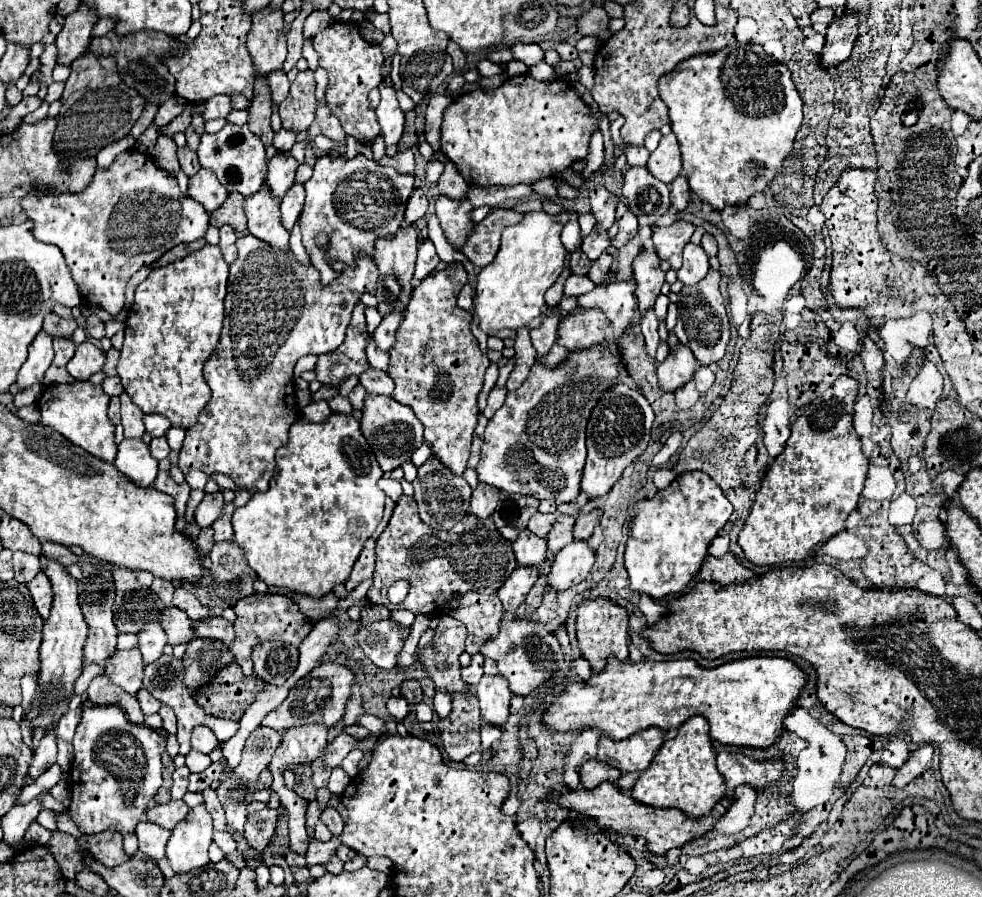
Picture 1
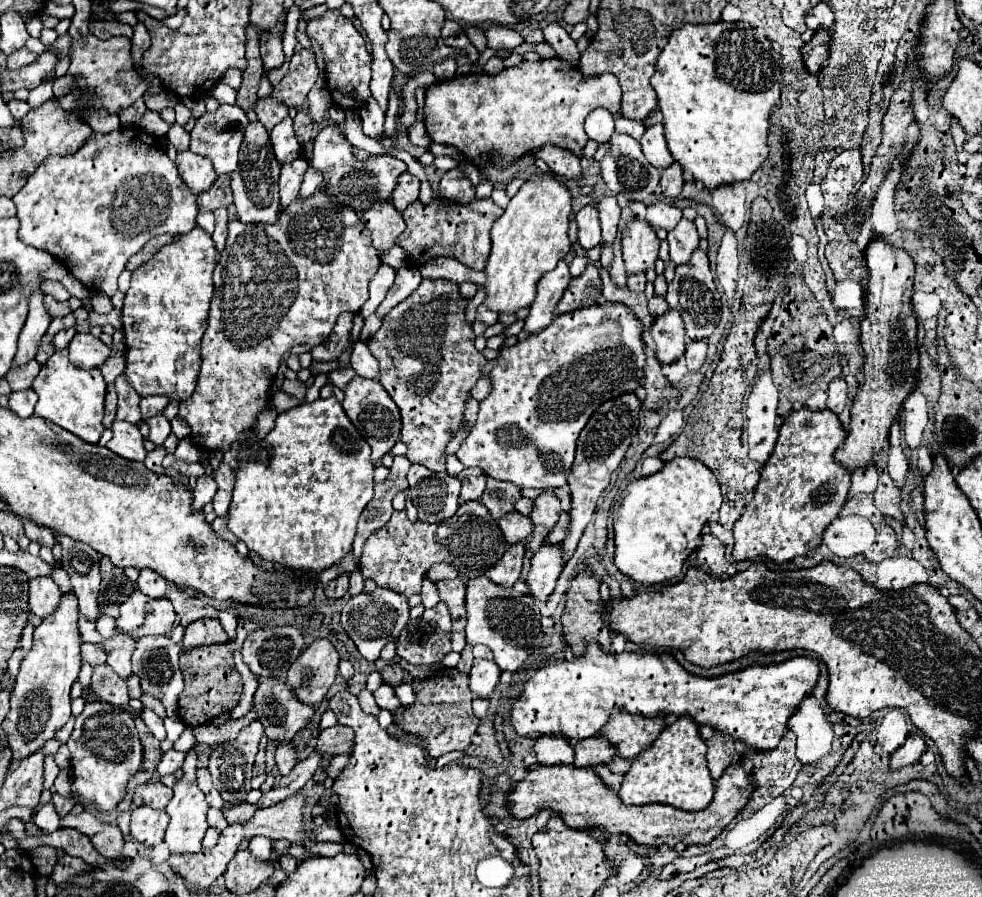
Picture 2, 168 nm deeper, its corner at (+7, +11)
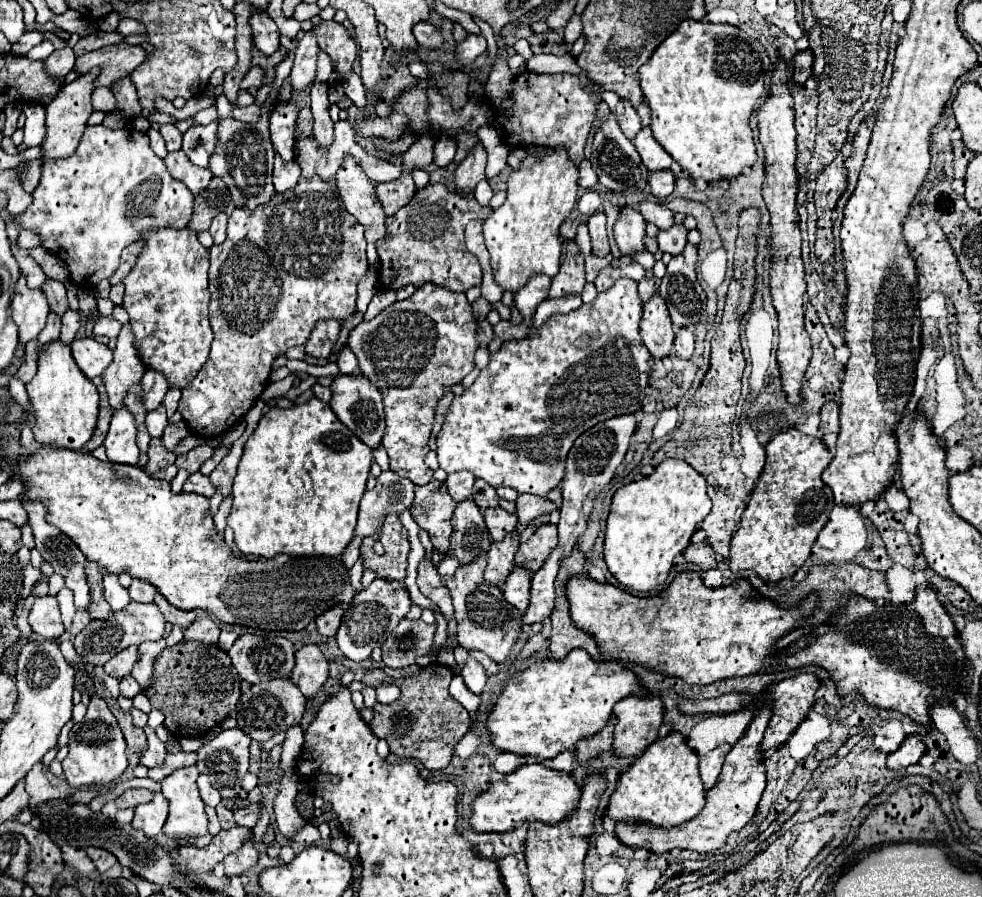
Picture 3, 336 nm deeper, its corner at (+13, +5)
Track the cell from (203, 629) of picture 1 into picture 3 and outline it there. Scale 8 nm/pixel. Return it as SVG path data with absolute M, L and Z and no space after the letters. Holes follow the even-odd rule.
M156 593L156 599L154 599L154 603L160 607L160 611L162 611L162 615L164 615L164 619L168 621L168 623L172 623L172 625L178 625L178 627L182 627L182 629L186 629L186 627L190 627L190 623L196 619L196 611L182 611L182 609L176 609L174 605L170 605L166 599L164 599L164 595L160 595L160 593Z

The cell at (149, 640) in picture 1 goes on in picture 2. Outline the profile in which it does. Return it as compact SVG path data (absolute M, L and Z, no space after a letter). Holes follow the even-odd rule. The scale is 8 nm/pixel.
M134 591L122 605L120 605L120 617L116 619L116 627L118 631L122 633L132 633L136 631L142 623L144 623L144 617L146 617L146 607L148 603L148 597L142 595L140 591Z

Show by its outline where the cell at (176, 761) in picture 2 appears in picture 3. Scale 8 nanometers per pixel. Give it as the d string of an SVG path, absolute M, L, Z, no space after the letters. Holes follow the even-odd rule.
M144 727L144 731L146 731L146 735L148 735L148 749L142 753L140 763L146 765L146 767L150 767L150 769L152 769L152 767L160 767L160 765L164 765L166 755L168 755L166 745L156 737L154 729Z

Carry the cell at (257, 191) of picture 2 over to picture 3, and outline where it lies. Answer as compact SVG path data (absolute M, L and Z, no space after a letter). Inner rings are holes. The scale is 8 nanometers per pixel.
M296 47L289 51L288 58L276 67L276 87L268 95L266 107L262 109L262 119L258 123L250 125L250 123L242 123L236 119L220 119L218 145L216 145L216 151L210 159L208 169L226 183L236 207L244 207L248 211L254 211L254 209L266 205L276 195L276 191L272 187L272 165L274 165L276 153L272 149L272 141L270 141L270 133L268 133L268 117L272 113L270 101L276 99L278 89L281 88L283 81L290 74L295 51Z

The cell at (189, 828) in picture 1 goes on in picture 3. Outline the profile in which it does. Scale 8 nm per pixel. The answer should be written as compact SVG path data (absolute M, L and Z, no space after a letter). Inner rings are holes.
M192 766L176 769L162 779L162 795L170 803L164 835L172 837L178 845L184 845L190 837L196 839L208 833L204 803L196 787L198 775L198 767Z

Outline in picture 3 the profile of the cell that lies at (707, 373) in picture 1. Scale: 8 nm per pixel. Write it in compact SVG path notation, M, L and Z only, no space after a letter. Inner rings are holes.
M678 329L674 339L674 349L680 359L690 359L694 353L694 333L692 329Z

